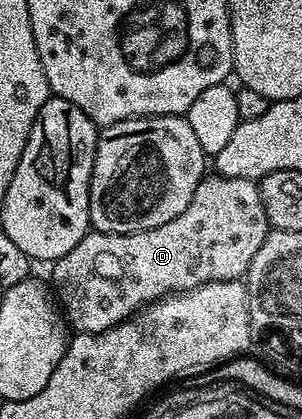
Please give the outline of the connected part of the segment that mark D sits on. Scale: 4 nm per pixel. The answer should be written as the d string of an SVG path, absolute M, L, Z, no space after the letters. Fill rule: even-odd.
M207 174L203 176L200 186L196 186L196 194L192 194L192 202L188 202L188 210L184 210L184 214L179 214L177 218L172 218L172 222L164 222L164 226L156 226L152 230L144 230L143 232L129 232L123 236L113 236L110 232L95 232L93 230L86 233L86 236L70 253L64 258L53 261L54 280L52 279L52 289L57 297L58 303L61 305L62 312L65 313L65 318L68 321L69 327L75 333L80 332L103 332L109 328L115 328L117 324L122 324L128 317L134 315L140 308L146 307L148 304L153 304L162 299L164 296L171 295L176 292L186 292L189 288L199 288L202 284L208 282L216 282L217 280L242 280L246 275L248 266L252 262L252 258L256 258L256 250L260 250L260 246L264 246L264 238L266 233L271 231L270 223L264 212L264 202L262 201L262 189L255 181L245 180L244 178L228 178L227 176L219 176L217 174ZM116 258L116 262L122 264L122 258L126 264L124 268L124 288L122 290L102 290L102 294L98 296L74 296L74 282L76 278L88 278L88 274L92 274L96 262L104 264L106 260Z

